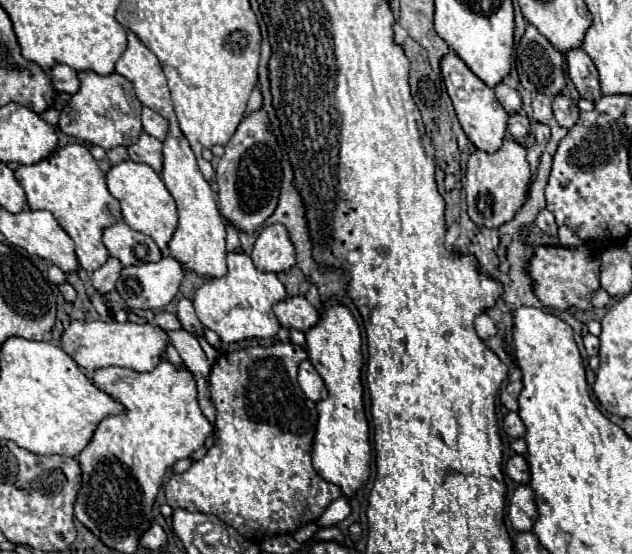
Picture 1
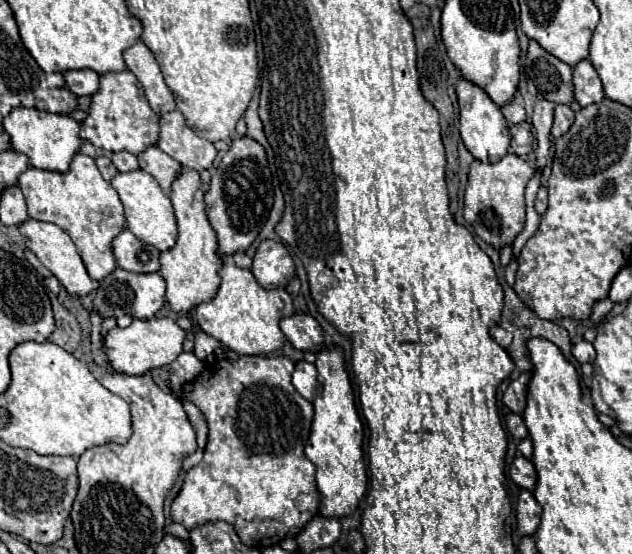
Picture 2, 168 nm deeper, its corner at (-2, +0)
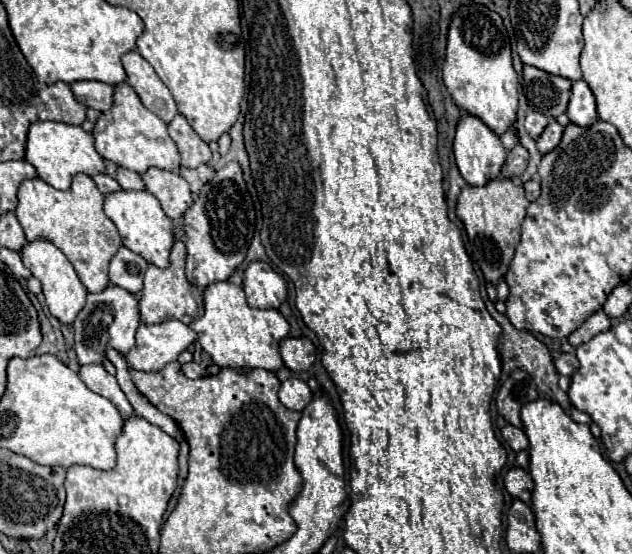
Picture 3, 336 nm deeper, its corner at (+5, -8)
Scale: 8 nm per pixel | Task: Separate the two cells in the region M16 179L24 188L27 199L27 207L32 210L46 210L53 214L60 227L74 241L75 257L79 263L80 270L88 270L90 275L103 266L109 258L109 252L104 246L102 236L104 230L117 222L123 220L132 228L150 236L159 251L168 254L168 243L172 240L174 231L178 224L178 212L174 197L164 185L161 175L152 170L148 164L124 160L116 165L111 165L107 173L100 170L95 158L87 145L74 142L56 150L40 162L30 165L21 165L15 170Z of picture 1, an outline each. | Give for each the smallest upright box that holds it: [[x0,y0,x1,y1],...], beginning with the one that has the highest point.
[[15,142,123,275],[105,159,179,254]]

